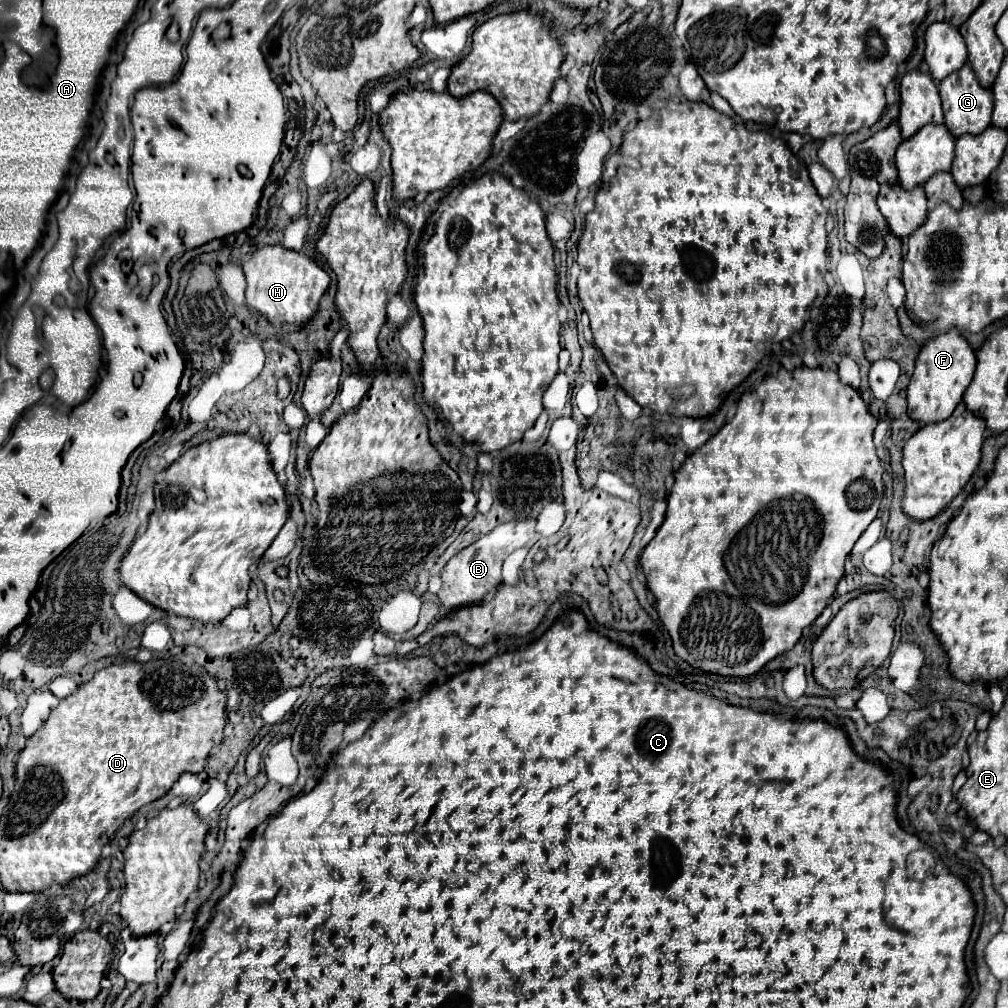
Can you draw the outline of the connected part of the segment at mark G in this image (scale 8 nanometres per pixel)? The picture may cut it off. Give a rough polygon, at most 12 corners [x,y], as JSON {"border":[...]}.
{"border":[[967,64],[939,84],[945,126],[979,134],[993,94]]}

